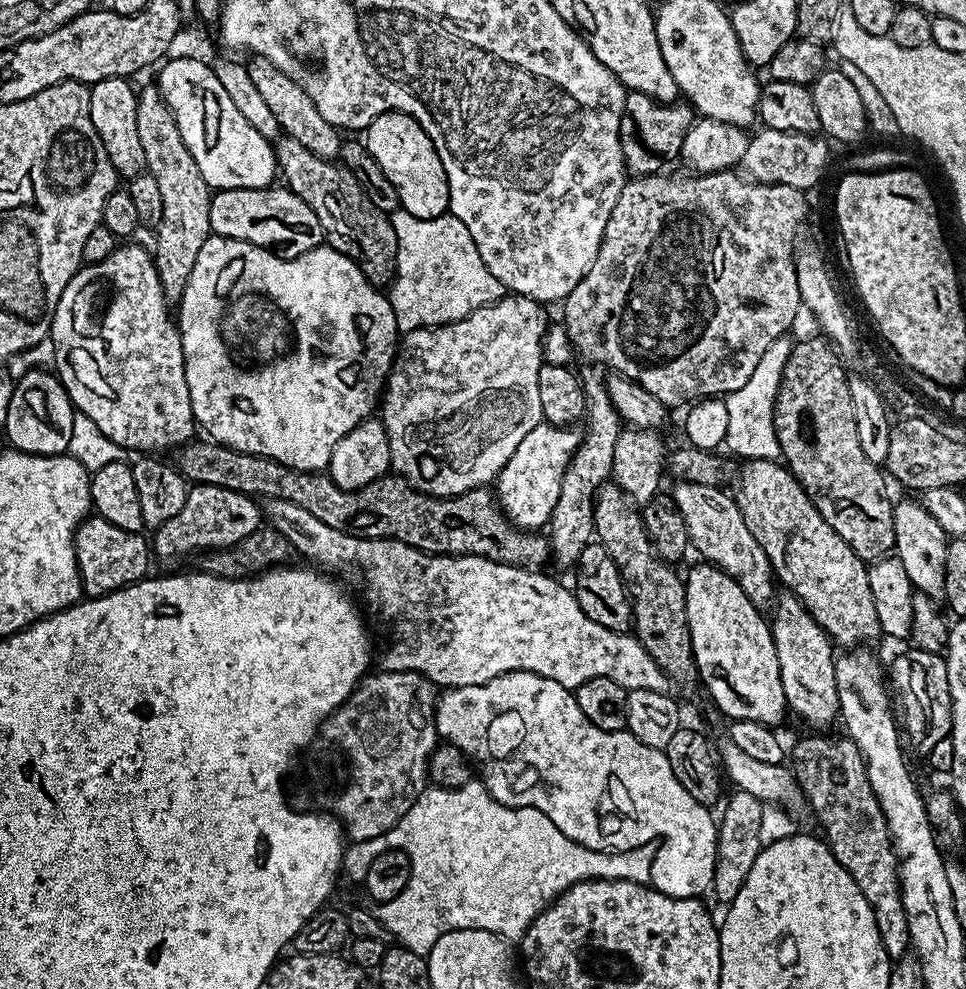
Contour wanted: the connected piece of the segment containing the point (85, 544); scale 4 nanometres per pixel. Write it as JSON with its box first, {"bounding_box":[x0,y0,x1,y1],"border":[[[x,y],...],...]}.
{"bounding_box":[76,514,150,596],"border":[[[95,514],[82,521],[76,528],[76,561],[84,596],[105,596],[145,579],[149,575],[150,544],[144,538],[141,533],[122,530],[114,526],[114,522],[106,522],[106,518]]]}

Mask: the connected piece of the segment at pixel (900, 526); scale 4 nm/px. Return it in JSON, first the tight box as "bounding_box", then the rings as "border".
{"bounding_box":[892,499,950,600],"border":[[[919,499],[895,501],[892,513],[894,514],[894,554],[906,569],[906,578],[910,578],[913,589],[924,592],[931,600],[944,600],[946,586],[946,550],[950,538],[938,526],[934,514],[926,510]]]}

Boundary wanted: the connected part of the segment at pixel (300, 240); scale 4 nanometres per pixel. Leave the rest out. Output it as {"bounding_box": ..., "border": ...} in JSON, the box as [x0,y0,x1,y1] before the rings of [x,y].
{"bounding_box":[210,186,325,260],"border":[[[287,186],[266,188],[221,188],[213,191],[210,202],[210,226],[217,236],[250,242],[287,260],[298,258],[325,243],[318,214]]]}

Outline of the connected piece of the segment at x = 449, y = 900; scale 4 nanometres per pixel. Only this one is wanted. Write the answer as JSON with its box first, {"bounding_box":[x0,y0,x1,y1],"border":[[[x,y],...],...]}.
{"bounding_box":[374,778,657,957],"border":[[[476,778],[468,780],[460,788],[425,787],[424,792],[418,794],[418,798],[410,806],[410,810],[406,810],[406,814],[388,831],[388,834],[389,841],[394,842],[396,849],[403,849],[408,853],[409,864],[412,869],[409,872],[409,881],[406,882],[405,889],[396,898],[384,903],[377,903],[374,911],[376,917],[386,926],[389,937],[393,941],[399,942],[403,947],[414,950],[414,954],[422,957],[427,957],[428,952],[434,946],[434,942],[438,942],[438,938],[442,938],[442,934],[453,932],[459,928],[481,928],[487,932],[496,933],[503,940],[518,942],[526,934],[526,930],[532,925],[534,918],[538,918],[540,912],[543,912],[549,904],[556,901],[563,892],[567,892],[569,888],[573,888],[583,880],[629,880],[635,884],[648,884],[652,878],[652,867],[654,866],[657,849],[655,843],[650,843],[625,852],[590,850],[586,846],[566,838],[566,834],[562,834],[562,830],[558,830],[558,826],[554,826],[554,822],[550,822],[550,818],[546,818],[546,814],[542,814],[542,810],[511,808],[502,802],[498,802],[488,793],[488,787]]]}

